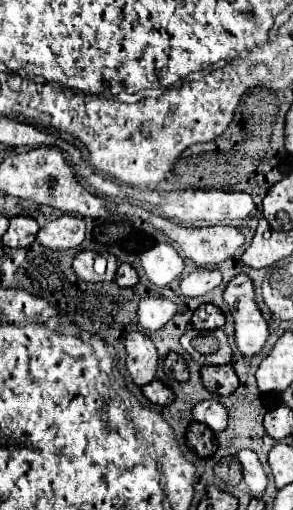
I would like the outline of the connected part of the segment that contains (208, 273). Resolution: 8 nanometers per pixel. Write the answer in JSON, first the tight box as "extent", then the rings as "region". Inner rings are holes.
{"extent":[180,269,222,297],"region":[[[196,269],[180,281],[180,291],[184,297],[200,297],[222,283],[218,269]]]}

